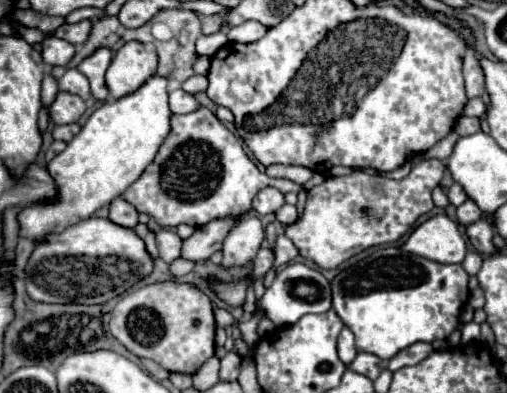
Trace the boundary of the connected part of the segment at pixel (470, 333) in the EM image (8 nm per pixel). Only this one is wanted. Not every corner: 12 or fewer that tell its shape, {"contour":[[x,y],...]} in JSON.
{"contour":[[469,322],[461,330],[461,344],[479,342],[479,324]]}

